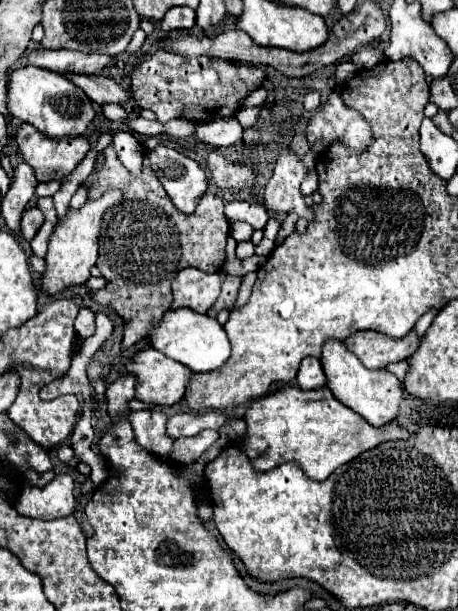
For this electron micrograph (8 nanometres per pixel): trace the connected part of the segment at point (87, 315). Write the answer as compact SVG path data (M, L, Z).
M81 308L74 322L76 334L82 339L92 336L95 332L95 314L88 308Z

